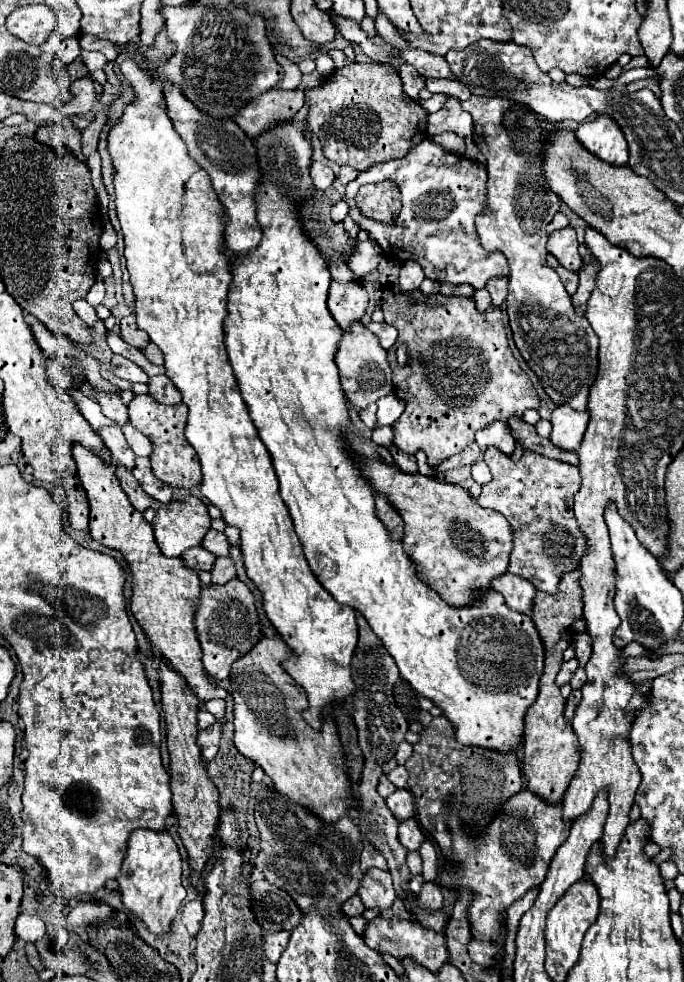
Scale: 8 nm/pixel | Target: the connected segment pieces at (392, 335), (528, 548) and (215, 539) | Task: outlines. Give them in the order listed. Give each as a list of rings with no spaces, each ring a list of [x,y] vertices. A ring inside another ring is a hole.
[[[368,324],[368,330],[372,330],[372,334],[376,334],[380,338],[380,346],[384,346],[384,350],[392,348],[396,344],[396,328],[390,324]]]
[[[492,446],[484,452],[484,462],[492,472],[492,480],[482,486],[476,502],[500,512],[514,532],[508,572],[536,584],[536,590],[554,594],[560,578],[568,570],[574,570],[586,552],[584,534],[572,512],[574,494],[580,490],[578,466],[544,458],[532,450],[524,450],[522,458],[512,462],[510,456]]]
[[[208,530],[206,532],[206,536],[202,540],[202,548],[208,550],[208,552],[212,552],[216,558],[228,556],[228,550],[230,550],[226,536],[222,532],[216,532],[216,530]]]

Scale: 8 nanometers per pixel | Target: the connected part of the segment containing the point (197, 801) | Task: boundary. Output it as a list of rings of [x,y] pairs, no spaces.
[[[162,664],[162,678],[160,678],[160,692],[162,692],[162,708],[166,716],[166,730],[168,730],[168,750],[170,750],[170,786],[172,786],[172,806],[178,818],[178,834],[182,844],[188,852],[188,864],[192,874],[200,874],[212,856],[212,834],[216,832],[216,822],[220,816],[218,808],[218,790],[210,782],[200,748],[196,744],[196,714],[198,714],[198,700],[192,690],[186,686],[184,678],[174,672],[170,666]]]

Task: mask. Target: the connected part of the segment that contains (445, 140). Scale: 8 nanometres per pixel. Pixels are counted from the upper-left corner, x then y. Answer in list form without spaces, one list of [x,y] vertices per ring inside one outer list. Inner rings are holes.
[[[448,132],[448,134],[438,134],[438,136],[430,136],[430,140],[436,142],[436,144],[440,144],[444,150],[448,150],[448,152],[452,152],[452,154],[458,154],[458,156],[462,156],[464,150],[466,150],[464,140],[458,138],[456,134],[452,134],[452,132]]]

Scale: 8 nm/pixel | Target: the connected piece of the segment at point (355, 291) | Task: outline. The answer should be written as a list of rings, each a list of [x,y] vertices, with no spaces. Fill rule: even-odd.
[[[332,280],[328,290],[328,310],[342,330],[346,330],[350,322],[360,320],[366,312],[366,306],[368,294],[356,280],[350,280],[348,284]]]

